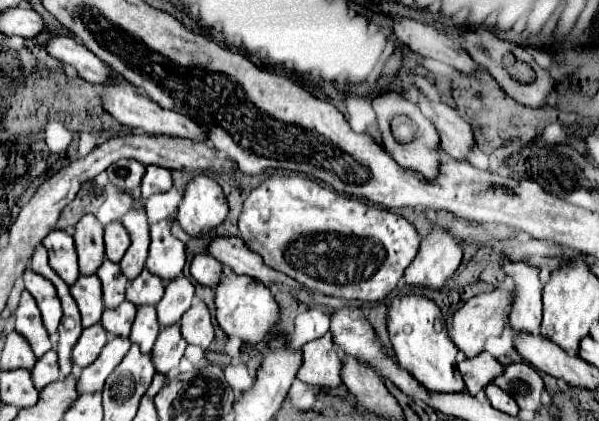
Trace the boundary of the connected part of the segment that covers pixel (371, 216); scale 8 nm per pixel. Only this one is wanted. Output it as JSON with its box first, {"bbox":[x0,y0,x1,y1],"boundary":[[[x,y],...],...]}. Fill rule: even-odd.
{"bbox":[239,175,421,301],"boundary":[[[269,175],[259,187],[251,189],[249,197],[243,203],[239,215],[239,237],[249,251],[261,255],[263,263],[297,283],[317,289],[323,295],[341,297],[341,299],[359,299],[359,301],[383,301],[403,277],[407,265],[415,259],[419,251],[421,237],[415,227],[409,225],[403,217],[393,215],[381,207],[365,205],[357,199],[337,195],[335,191],[321,187],[317,181],[311,181],[303,175]]]}

